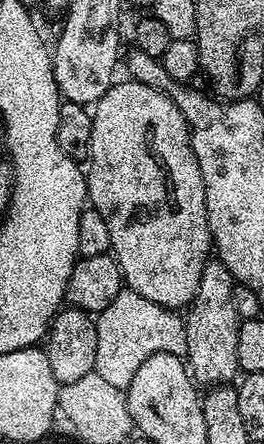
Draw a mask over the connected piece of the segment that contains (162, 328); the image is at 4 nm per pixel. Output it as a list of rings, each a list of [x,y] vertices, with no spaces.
[[[123,288],[112,303],[97,314],[97,347],[94,370],[116,388],[125,390],[137,368],[150,355],[164,353],[185,356],[187,351],[186,322],[175,310],[160,307],[142,295]]]

